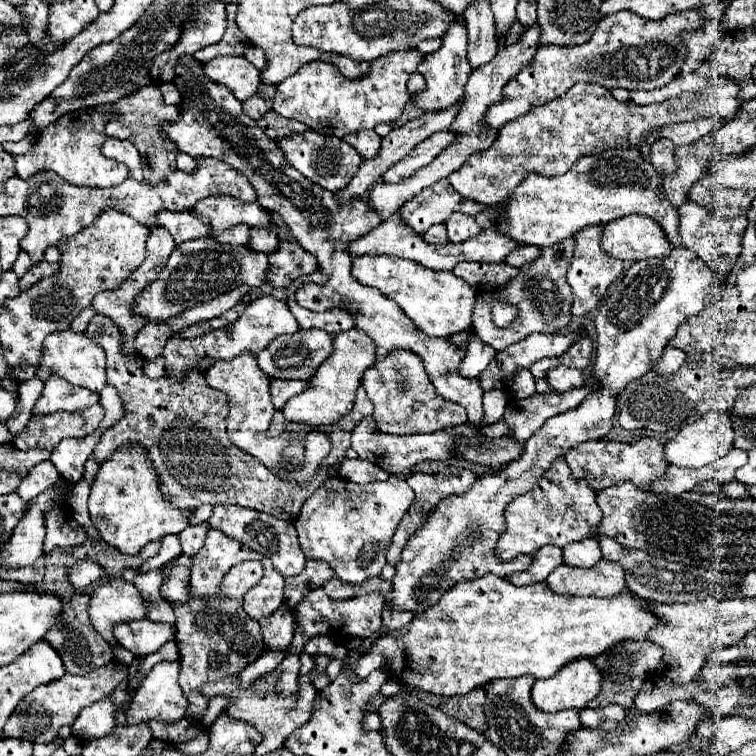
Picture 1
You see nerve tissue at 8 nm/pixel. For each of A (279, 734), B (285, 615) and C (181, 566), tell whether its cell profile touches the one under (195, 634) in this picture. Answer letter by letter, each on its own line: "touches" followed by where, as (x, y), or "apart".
A: touches (212, 682)
B: touches (261, 634)
C: touches (181, 603)

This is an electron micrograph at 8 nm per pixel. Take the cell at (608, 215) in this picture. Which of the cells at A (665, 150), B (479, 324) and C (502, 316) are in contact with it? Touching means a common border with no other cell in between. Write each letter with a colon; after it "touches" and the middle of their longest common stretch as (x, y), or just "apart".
A: touches (653, 167)
B: touches (557, 242)
C: apart

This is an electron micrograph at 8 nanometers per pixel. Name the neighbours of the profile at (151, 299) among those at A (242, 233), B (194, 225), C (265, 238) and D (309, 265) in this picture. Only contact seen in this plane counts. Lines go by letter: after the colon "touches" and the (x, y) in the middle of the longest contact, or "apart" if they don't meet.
A: touches (227, 243)
B: touches (195, 238)
C: touches (256, 250)
D: touches (267, 267)

